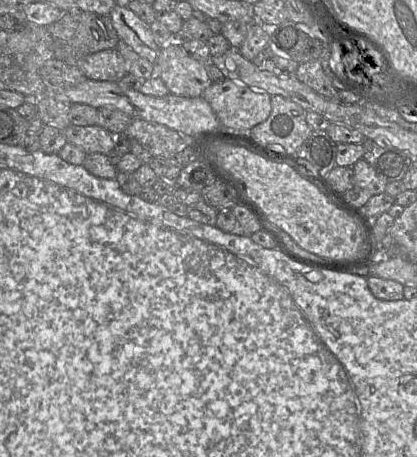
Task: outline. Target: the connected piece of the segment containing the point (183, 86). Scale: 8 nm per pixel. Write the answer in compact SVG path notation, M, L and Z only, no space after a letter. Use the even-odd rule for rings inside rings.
M174 39L161 47L155 75L162 79L169 93L189 98L200 97L213 83L207 64L191 57Z

